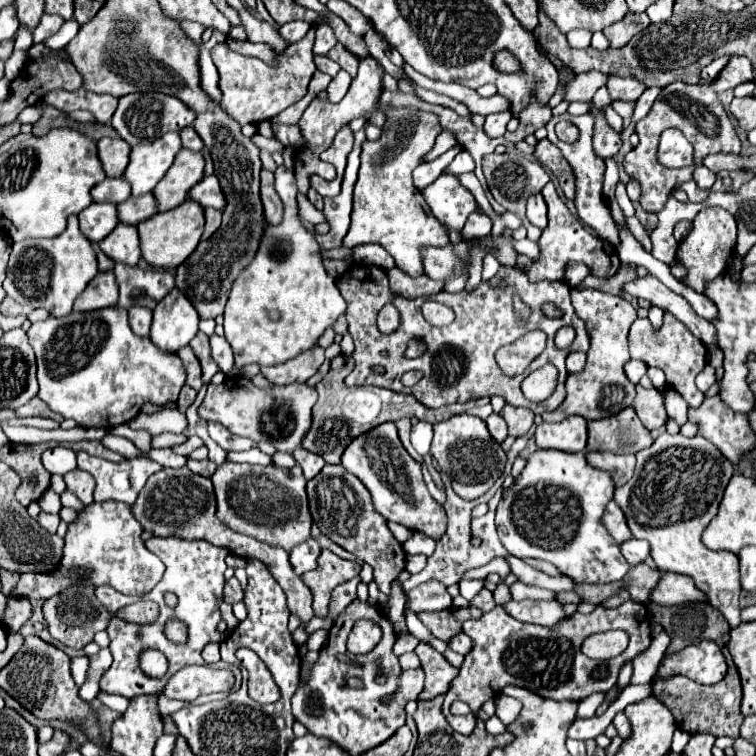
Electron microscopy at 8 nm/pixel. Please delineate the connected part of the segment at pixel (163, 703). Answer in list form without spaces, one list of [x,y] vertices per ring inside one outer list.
[[[160,695],[160,699],[158,699],[158,711],[162,713],[162,717],[172,715],[174,711],[178,711],[178,709],[182,709],[182,707],[186,707],[186,705],[188,705],[186,701],[170,701],[170,699],[166,699],[164,695]]]

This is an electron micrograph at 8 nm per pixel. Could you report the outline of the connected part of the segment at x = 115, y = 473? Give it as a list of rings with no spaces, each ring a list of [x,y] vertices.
[[[116,425],[114,429],[110,429],[110,433],[114,435],[120,435],[120,437],[126,437],[130,439],[138,449],[140,449],[140,455],[134,457],[134,459],[124,459],[120,463],[112,463],[112,461],[106,461],[106,459],[100,459],[100,457],[94,457],[94,455],[88,455],[86,451],[78,451],[78,467],[88,471],[94,479],[96,479],[96,491],[94,491],[94,501],[102,503],[102,501],[122,501],[122,503],[128,503],[128,505],[134,505],[134,499],[138,499],[138,493],[140,489],[144,487],[144,483],[148,481],[148,477],[156,471],[162,469],[160,463],[152,461],[148,457],[150,453],[150,433],[148,431],[134,431],[130,429],[128,425]]]

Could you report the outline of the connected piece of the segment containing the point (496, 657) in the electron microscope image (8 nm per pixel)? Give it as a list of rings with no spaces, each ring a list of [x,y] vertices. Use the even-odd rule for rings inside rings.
[[[626,601],[616,609],[604,609],[598,605],[590,615],[576,613],[572,617],[564,617],[560,625],[542,627],[516,621],[510,617],[502,607],[494,607],[492,611],[484,613],[480,619],[464,621],[462,633],[472,637],[474,647],[470,653],[464,655],[464,665],[458,677],[452,681],[446,697],[444,697],[444,715],[454,731],[462,735],[470,735],[476,725],[476,713],[480,711],[482,703],[498,695],[506,685],[516,685],[538,693],[540,697],[554,699],[554,701],[580,701],[596,691],[610,691],[616,685],[618,671],[624,661],[634,659],[650,645],[650,619],[644,605],[636,601]],[[608,629],[624,629],[630,637],[630,643],[624,653],[614,659],[598,661],[588,659],[580,647],[588,635],[608,631]],[[454,701],[464,701],[470,705],[468,715],[452,715],[450,705]]]

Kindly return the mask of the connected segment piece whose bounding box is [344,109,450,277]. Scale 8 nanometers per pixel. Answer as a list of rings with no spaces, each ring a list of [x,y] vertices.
[[[392,109],[386,113],[388,121],[382,129],[382,137],[378,141],[366,141],[362,145],[362,163],[358,171],[358,181],[354,185],[354,209],[352,209],[352,225],[344,237],[344,247],[356,247],[360,243],[380,243],[396,261],[396,265],[412,277],[424,275],[424,247],[446,247],[450,243],[446,227],[432,215],[426,205],[422,193],[412,185],[412,169],[418,167],[426,153],[432,151],[434,139],[440,133],[438,117],[432,113],[422,113],[414,109]]]

